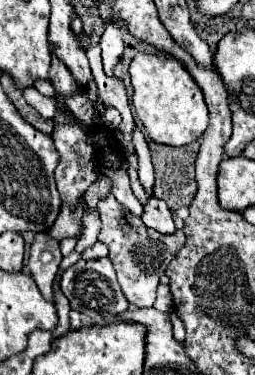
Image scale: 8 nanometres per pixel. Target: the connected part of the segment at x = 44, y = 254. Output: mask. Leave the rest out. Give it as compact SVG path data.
M37 233L29 251L29 269L41 295L51 303L55 303L53 279L57 275L61 259L63 255L59 251L59 243L47 237L47 233Z

